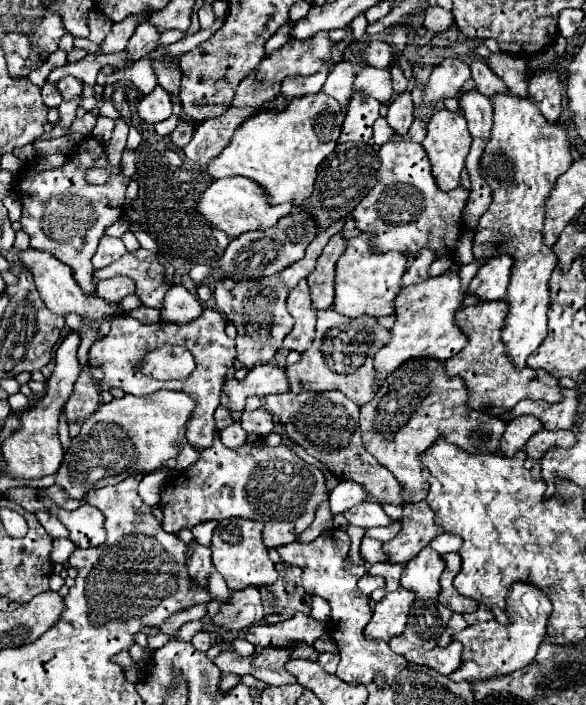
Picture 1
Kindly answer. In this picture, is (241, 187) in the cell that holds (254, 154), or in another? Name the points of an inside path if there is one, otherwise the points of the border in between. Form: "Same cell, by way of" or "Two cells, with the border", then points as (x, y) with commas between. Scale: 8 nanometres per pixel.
Two cells, with the border (213, 180), (231, 176), (247, 177), (264, 188), (265, 194), (272, 205), (290, 202), (292, 205), (295, 205), (296, 209)

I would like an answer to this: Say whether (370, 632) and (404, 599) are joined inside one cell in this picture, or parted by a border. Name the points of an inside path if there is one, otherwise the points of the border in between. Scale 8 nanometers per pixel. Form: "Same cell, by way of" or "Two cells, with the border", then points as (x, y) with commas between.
Same cell, by way of (395, 608)

